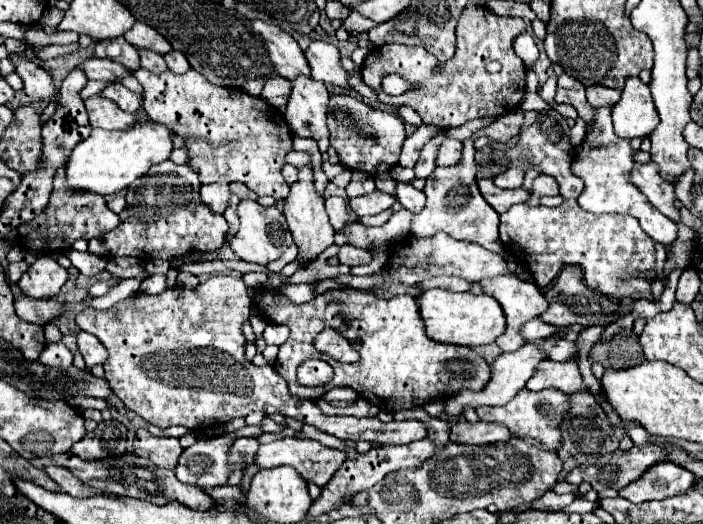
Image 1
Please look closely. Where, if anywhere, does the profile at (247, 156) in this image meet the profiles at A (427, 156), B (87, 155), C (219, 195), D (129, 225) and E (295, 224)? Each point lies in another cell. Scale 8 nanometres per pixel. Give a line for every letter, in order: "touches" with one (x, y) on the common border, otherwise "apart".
A: apart
B: touches (164, 125)
C: touches (215, 182)
D: touches (196, 173)
E: touches (287, 195)

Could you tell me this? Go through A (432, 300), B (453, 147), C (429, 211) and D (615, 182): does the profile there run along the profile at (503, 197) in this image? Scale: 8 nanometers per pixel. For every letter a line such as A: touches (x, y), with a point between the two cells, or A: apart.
A: apart
B: apart
C: touches (485, 199)
D: apart

